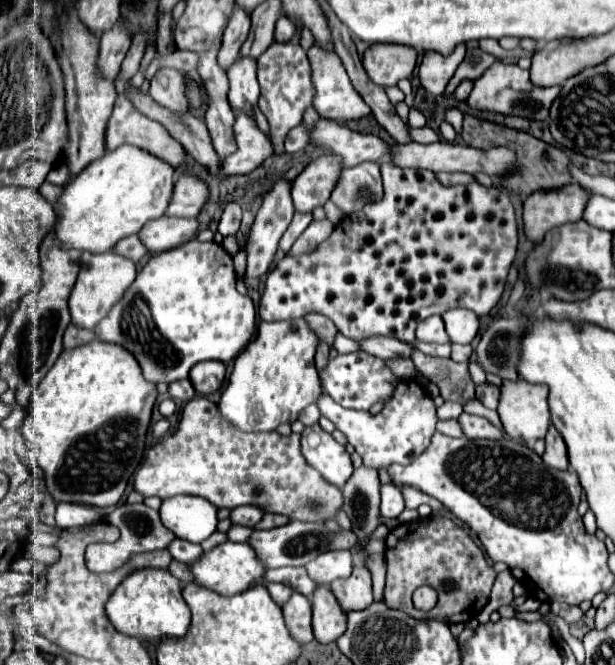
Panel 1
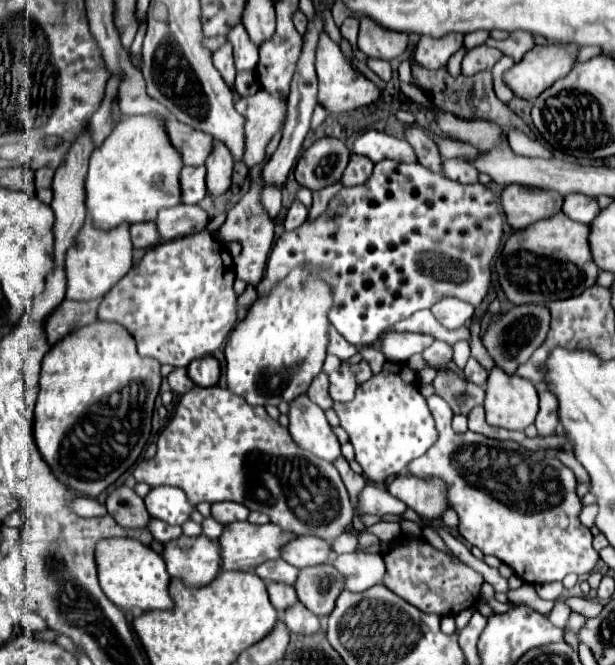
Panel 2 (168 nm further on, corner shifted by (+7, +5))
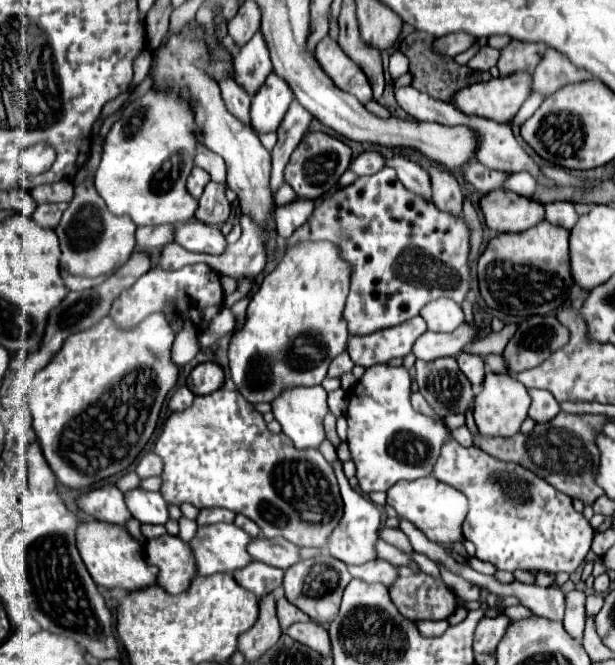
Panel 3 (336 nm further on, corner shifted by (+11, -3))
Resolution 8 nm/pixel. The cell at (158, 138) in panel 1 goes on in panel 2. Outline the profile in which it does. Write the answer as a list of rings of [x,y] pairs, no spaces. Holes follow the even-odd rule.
[[[178,120],[164,122],[168,138],[174,148],[178,148],[184,166],[202,166],[212,152],[212,136],[200,132]]]

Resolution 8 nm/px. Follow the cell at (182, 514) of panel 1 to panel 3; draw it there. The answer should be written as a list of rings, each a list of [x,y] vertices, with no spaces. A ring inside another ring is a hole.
[[[134,488],[124,492],[124,502],[128,504],[132,516],[142,524],[164,524],[170,518],[166,502],[160,492]]]

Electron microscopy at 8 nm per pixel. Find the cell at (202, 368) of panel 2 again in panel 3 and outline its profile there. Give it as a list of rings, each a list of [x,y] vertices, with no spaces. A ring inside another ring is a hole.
[[[202,362],[190,372],[196,394],[212,394],[224,384],[224,370],[216,362]]]

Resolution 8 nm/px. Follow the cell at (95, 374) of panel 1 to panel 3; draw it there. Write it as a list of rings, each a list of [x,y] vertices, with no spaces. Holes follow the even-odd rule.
[[[152,314],[128,332],[116,328],[112,318],[106,316],[100,324],[96,324],[96,328],[68,336],[60,352],[40,372],[36,372],[26,398],[34,418],[34,430],[40,438],[42,454],[62,484],[76,490],[90,488],[104,478],[126,472],[138,458],[156,428],[158,414],[168,392],[178,382],[180,368],[170,356],[174,336],[176,334],[164,314]]]

